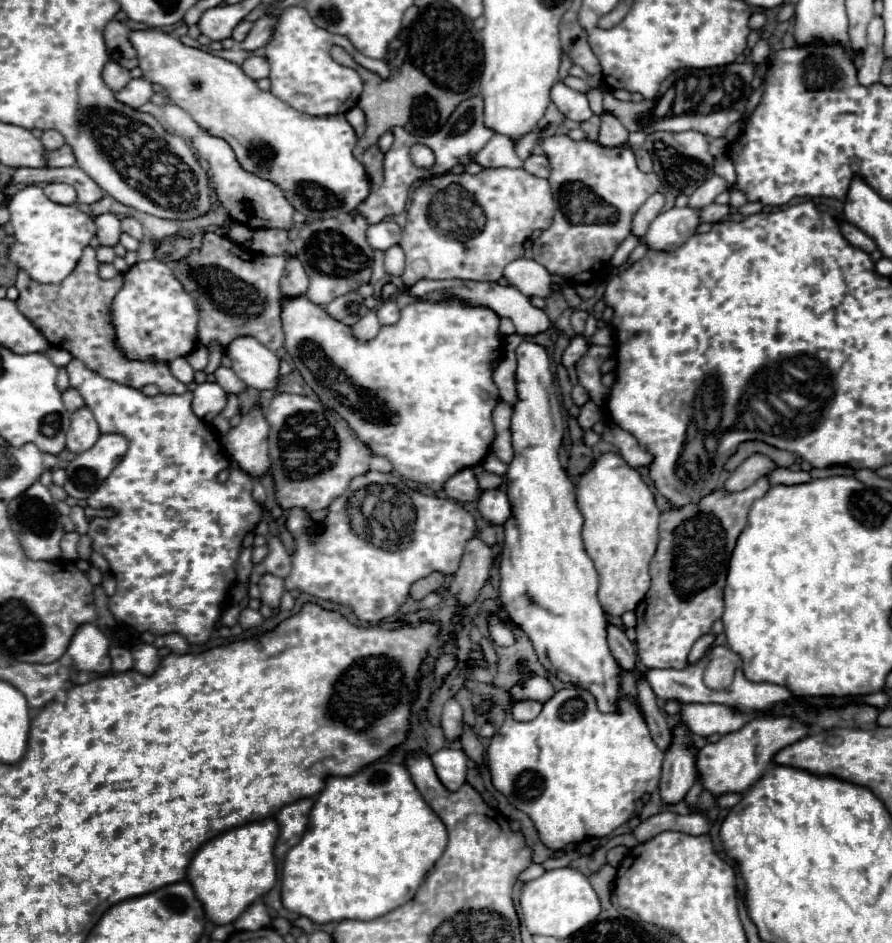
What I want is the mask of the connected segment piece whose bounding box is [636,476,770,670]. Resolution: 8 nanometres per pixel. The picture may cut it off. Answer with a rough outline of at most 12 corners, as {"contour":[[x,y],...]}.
{"contour":[[768,476],[660,514],[642,666],[688,668]]}

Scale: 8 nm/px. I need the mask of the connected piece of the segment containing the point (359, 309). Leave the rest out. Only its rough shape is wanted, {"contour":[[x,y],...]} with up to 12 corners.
{"contour":[[358,292],[334,298],[324,310],[354,326],[368,312]]}

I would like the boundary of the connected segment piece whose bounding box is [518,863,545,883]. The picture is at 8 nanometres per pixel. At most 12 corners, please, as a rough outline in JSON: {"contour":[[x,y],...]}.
{"contour":[[532,863],[518,879],[524,883],[544,874],[541,864]]}

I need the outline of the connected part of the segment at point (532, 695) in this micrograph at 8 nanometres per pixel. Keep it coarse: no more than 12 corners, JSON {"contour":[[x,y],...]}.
{"contour":[[532,674],[510,688],[512,700],[546,702],[554,694],[548,678]]}

